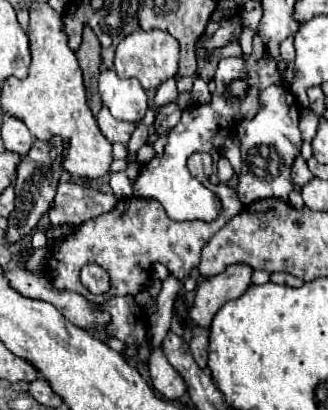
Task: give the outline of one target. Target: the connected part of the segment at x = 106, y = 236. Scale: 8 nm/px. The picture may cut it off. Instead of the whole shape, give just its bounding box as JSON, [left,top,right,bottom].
[47,177,243,305]

